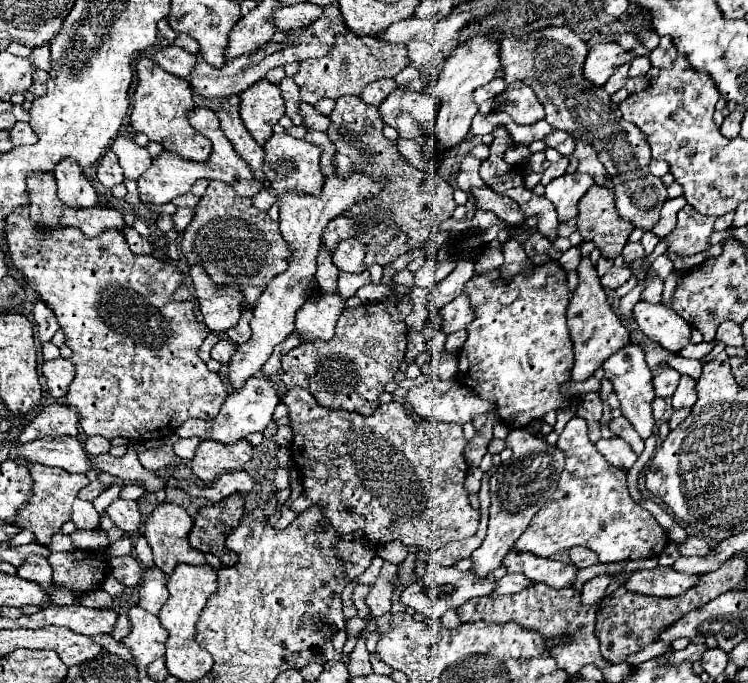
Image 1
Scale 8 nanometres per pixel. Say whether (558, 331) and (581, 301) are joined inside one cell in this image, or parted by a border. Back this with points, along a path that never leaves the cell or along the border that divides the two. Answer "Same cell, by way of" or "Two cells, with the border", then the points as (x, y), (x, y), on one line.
Two cells, with the border (571, 293), (567, 310), (567, 324), (572, 343), (574, 343), (572, 381), (584, 382), (589, 377), (594, 376)

